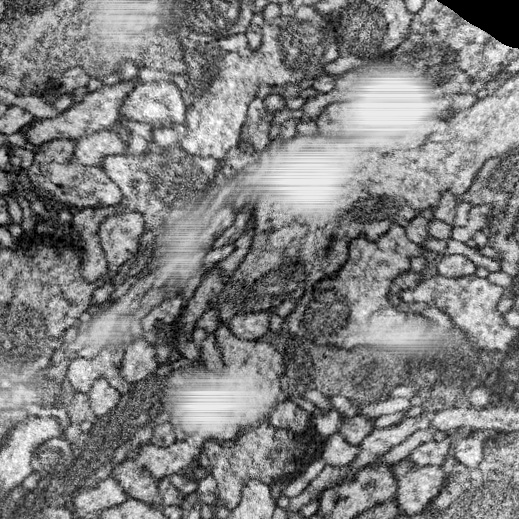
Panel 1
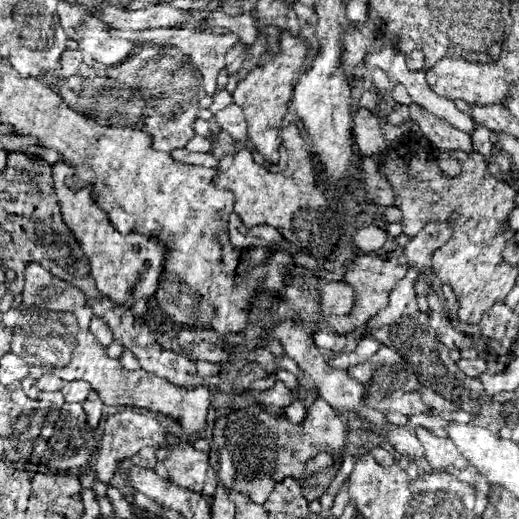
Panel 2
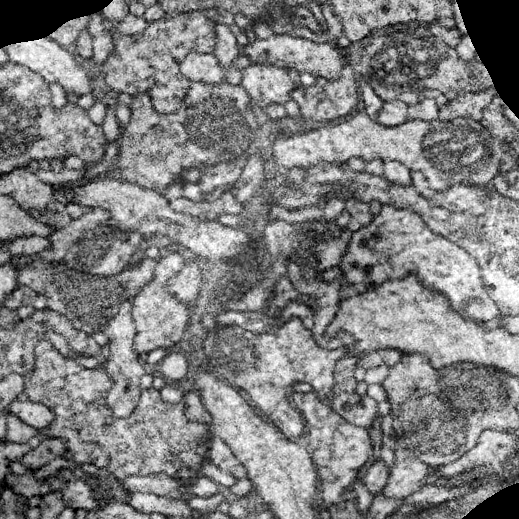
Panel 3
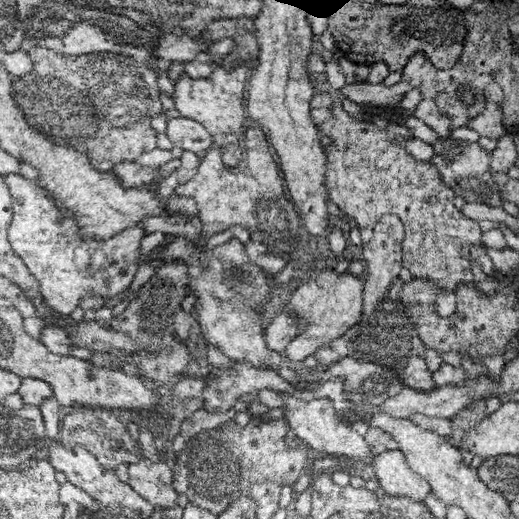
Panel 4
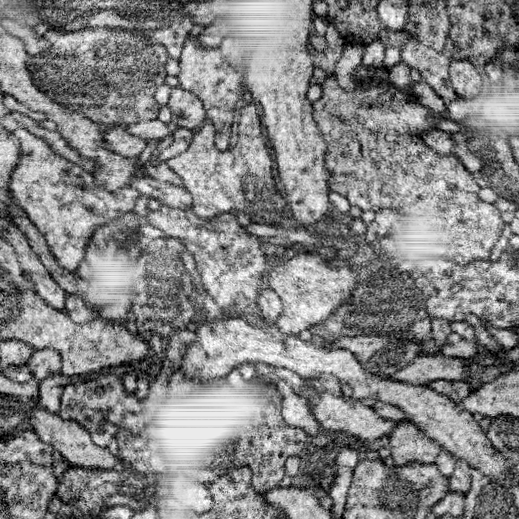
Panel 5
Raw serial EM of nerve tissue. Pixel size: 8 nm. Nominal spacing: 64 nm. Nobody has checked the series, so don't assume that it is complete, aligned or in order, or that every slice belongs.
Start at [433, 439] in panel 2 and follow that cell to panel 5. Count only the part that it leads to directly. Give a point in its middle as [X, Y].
[408, 444]

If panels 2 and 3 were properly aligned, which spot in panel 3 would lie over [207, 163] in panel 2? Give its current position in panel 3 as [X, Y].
[357, 359]

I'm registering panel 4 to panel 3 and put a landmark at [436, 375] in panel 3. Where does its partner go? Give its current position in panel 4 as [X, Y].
[94, 141]

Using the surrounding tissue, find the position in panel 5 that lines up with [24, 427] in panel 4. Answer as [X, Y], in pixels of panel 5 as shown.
[23, 401]

